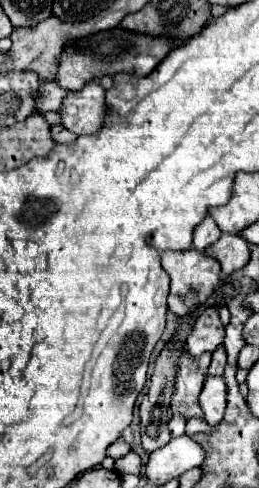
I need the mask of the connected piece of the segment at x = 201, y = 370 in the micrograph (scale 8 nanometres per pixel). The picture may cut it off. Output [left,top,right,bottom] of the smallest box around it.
[170,353,212,419]

